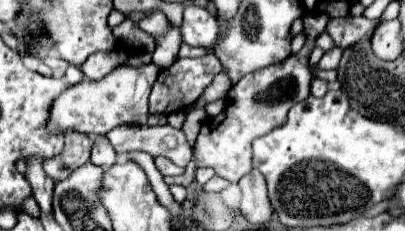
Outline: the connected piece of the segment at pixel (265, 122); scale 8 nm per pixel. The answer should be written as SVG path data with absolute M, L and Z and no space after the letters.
M306 44L294 56L288 56L284 62L266 66L252 74L240 78L226 96L226 108L222 114L214 118L206 118L202 122L196 146L194 160L196 166L214 168L216 176L226 178L228 182L238 182L244 174L252 170L252 140L264 136L272 128L284 124L288 110L310 96L310 66L308 66Z

